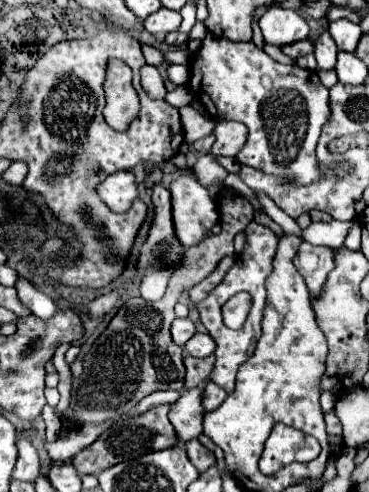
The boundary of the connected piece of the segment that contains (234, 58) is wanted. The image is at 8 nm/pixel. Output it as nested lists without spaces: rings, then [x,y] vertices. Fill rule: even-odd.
[[[208,33],[202,41],[200,51],[192,61],[192,77],[188,87],[196,101],[204,105],[208,115],[216,121],[232,119],[242,121],[248,127],[248,137],[242,151],[236,155],[236,161],[248,167],[254,167],[266,175],[274,175],[278,179],[288,179],[294,187],[304,187],[324,179],[324,167],[316,159],[316,143],[320,137],[320,129],[330,113],[328,89],[320,83],[316,71],[300,69],[298,65],[282,65],[266,55],[254,41],[234,43],[224,37],[214,37]]]

